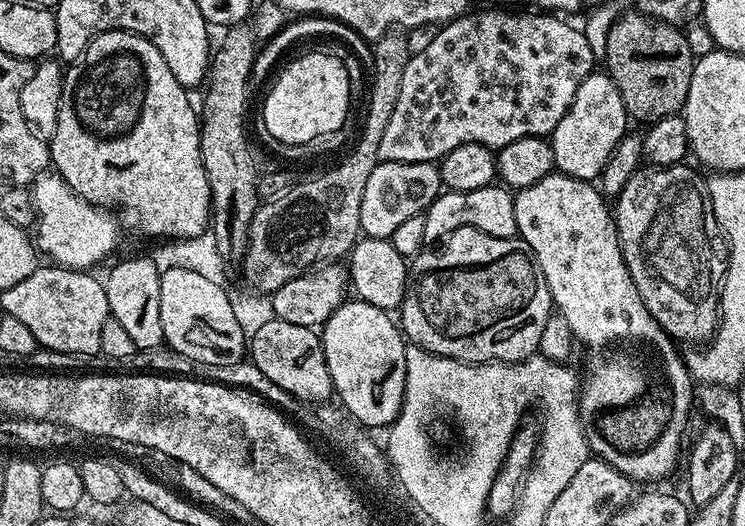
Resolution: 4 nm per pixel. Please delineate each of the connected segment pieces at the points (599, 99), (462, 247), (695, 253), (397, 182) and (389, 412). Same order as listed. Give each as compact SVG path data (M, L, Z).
M593 70L584 79L582 86L578 86L578 94L574 94L574 102L570 106L570 110L564 115L562 122L558 122L558 126L551 134L556 171L570 178L595 181L604 172L606 162L610 158L610 154L614 154L620 139L629 131L628 124L630 125L630 117L622 102L622 94L618 94L618 86L614 86L607 71Z
M462 226L454 230L439 246L421 250L417 256L411 257L410 271L408 273L408 289L404 295L404 301L398 309L398 324L403 335L411 343L417 344L428 352L439 356L449 356L455 360L465 360L468 364L490 364L499 362L502 364L515 364L526 359L527 356L535 356L538 352L539 340L546 327L546 322L554 313L552 295L546 286L546 278L536 266L536 261L525 240L519 238L494 238L494 234L486 234L474 226Z
M687 163L641 167L626 182L626 186L620 191L619 196L615 197L614 219L624 261L630 270L630 278L636 283L636 289L646 306L646 310L650 310L650 314L658 322L658 326L662 326L664 333L671 336L673 341L679 342L681 345L684 343L692 344L688 346L700 346L716 335L716 327L720 325L720 285L724 283L724 272L728 268L728 262L726 259L726 240L722 235L720 223L714 218L712 199L708 197L708 185L705 177L703 175L700 177L694 169L688 167Z
M380 162L370 174L366 182L366 190L362 194L362 214L360 215L360 231L364 236L389 239L406 218L414 218L421 215L425 208L430 207L436 201L442 191L440 183L440 169L435 163L407 164L406 162Z
M355 298L345 299L343 304L330 314L330 318L322 325L322 339L324 353L326 354L326 366L330 366L330 378L335 395L340 396L339 403L348 415L363 424L365 429L387 429L394 421L400 409L404 406L404 387L406 386L406 343L397 321L392 320L387 311L374 306L365 300Z

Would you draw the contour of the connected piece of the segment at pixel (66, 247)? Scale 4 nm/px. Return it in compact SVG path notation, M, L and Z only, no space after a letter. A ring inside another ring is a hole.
M45 174L31 185L34 209L34 243L49 256L53 265L77 270L92 270L103 256L108 256L120 240L121 225L109 209L82 198L59 174Z

